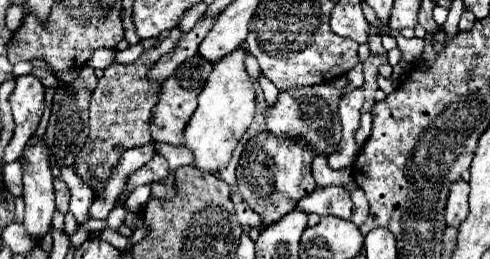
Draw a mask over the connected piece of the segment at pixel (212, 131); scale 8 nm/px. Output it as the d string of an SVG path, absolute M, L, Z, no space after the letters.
M245 49L213 63L213 71L199 95L199 105L185 127L185 147L193 153L193 167L201 173L219 173L229 165L239 137L247 131L255 113L255 89L245 71Z

